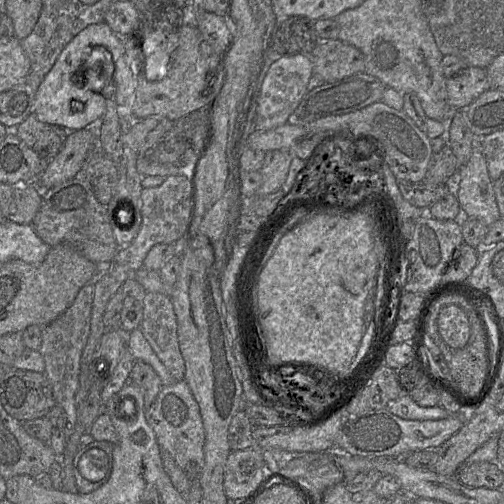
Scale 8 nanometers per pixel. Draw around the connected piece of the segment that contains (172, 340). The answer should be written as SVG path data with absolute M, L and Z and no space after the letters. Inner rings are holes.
M146 292L142 297L143 317L140 329L150 346L176 380L184 380L185 361L180 351L177 318L171 297Z

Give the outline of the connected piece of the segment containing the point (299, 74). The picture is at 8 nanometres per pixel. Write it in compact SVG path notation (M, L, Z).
M297 53L276 60L270 66L259 91L255 130L270 130L287 123L313 83L313 62L310 55Z

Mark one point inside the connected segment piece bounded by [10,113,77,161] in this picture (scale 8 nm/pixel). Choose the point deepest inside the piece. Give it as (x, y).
(46, 139)

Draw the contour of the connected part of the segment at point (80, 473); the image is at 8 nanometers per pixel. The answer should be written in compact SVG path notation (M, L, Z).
M93 441L81 446L73 462L76 492L88 494L103 485L112 470L114 443Z

